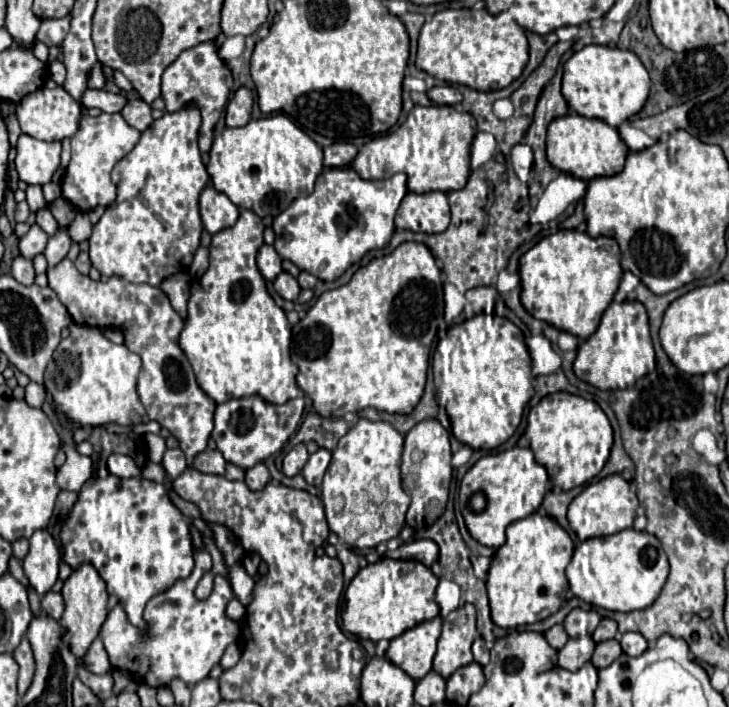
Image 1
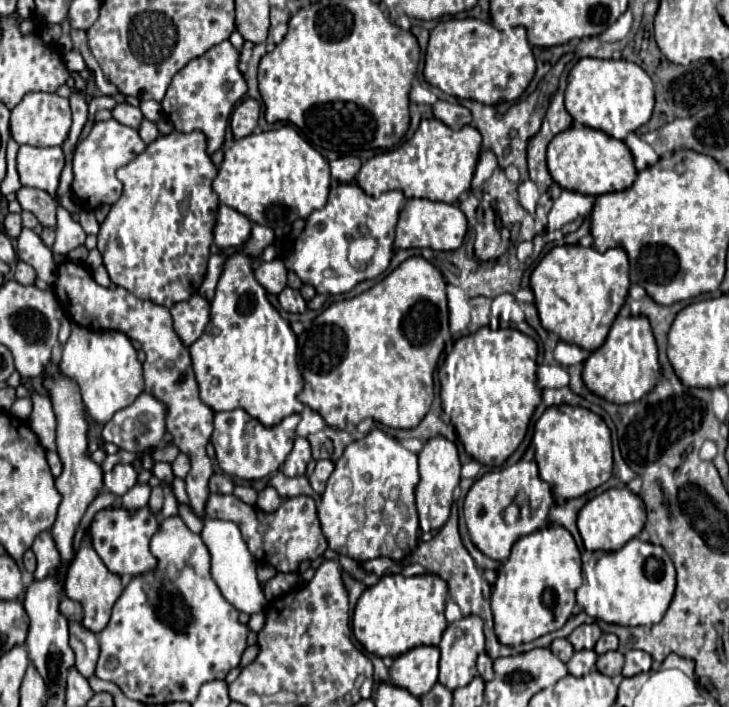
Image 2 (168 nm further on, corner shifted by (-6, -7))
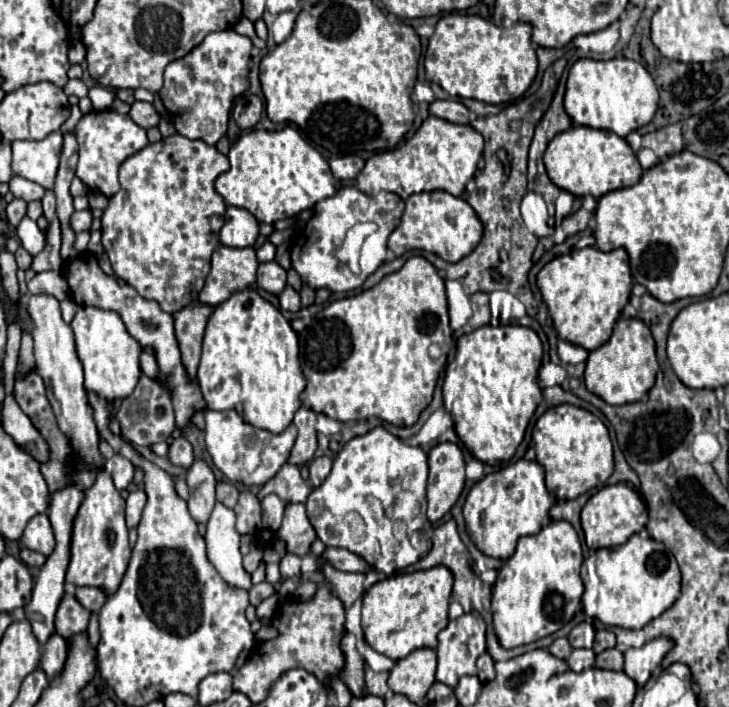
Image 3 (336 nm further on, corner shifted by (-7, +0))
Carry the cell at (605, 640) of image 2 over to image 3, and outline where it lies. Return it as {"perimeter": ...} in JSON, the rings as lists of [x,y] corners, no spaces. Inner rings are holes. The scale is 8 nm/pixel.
{"perimeter":[[[609,630],[597,632],[595,644],[593,644],[593,652],[595,652],[595,654],[599,654],[599,652],[603,652],[603,650],[607,650],[607,648],[613,648],[613,646],[615,646],[615,634],[613,634],[613,632],[609,632]]]}

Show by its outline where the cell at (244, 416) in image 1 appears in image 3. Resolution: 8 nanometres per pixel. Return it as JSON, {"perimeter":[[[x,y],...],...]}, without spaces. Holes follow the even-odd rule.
{"perimeter":[[[203,410],[205,414],[205,446],[213,464],[231,482],[241,482],[245,486],[263,486],[271,480],[279,468],[287,462],[293,442],[297,438],[297,428],[291,424],[283,434],[271,434],[267,430],[255,428],[241,420],[235,410]]]}

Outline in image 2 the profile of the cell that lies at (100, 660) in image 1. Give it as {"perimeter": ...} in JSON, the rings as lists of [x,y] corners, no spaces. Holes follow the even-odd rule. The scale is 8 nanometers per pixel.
{"perimeter":[[[70,623],[70,647],[76,653],[76,669],[88,679],[94,677],[100,645],[94,633],[86,631],[80,623]]]}

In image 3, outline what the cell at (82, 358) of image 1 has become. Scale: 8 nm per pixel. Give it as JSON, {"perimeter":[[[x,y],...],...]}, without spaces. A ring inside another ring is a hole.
{"perimeter":[[[83,306],[77,310],[71,328],[75,332],[77,354],[85,370],[85,388],[107,400],[127,398],[137,386],[137,380],[141,376],[141,368],[139,368],[141,346],[127,332],[121,316],[113,310]]]}

